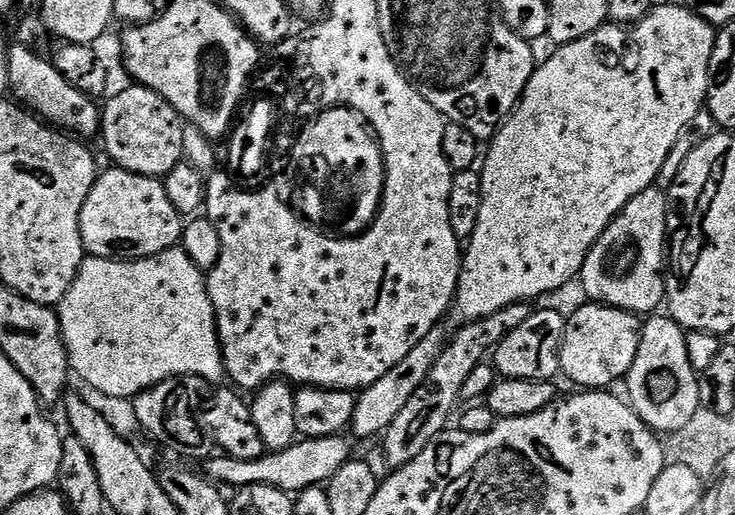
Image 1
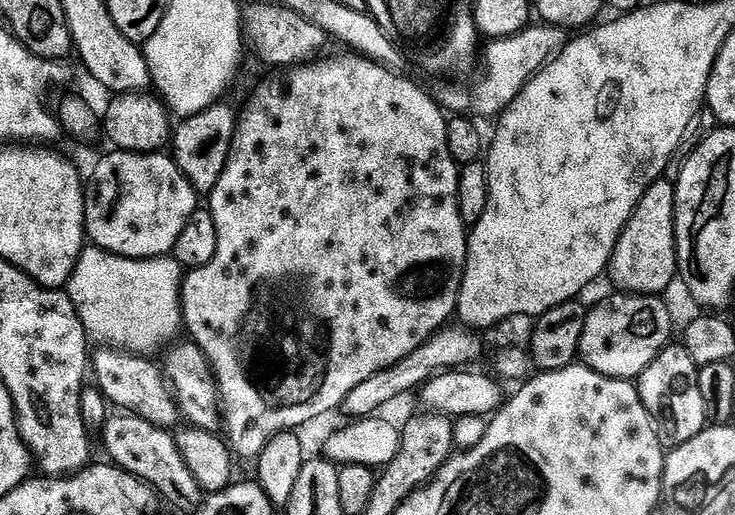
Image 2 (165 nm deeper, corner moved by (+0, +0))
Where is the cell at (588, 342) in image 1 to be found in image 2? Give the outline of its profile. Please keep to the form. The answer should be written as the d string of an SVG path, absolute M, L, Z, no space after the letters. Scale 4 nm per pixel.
M616 294L613 300L604 300L596 309L589 311L584 318L584 329L580 338L579 359L590 370L615 380L635 381L646 370L672 339L672 316L660 296L637 296L635 294Z

